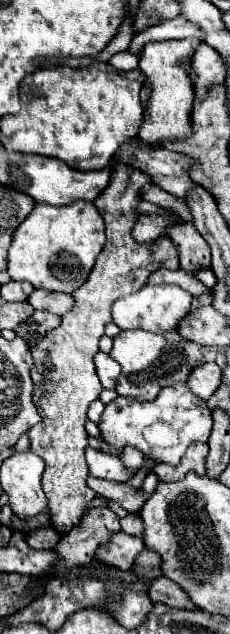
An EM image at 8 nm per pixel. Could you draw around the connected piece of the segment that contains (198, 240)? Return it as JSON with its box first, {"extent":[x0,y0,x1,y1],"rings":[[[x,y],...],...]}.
{"extent":[167,220,211,273],"rings":[[[176,220],[167,227],[167,235],[178,250],[182,270],[194,273],[197,269],[211,267],[210,247],[193,222]]]}

